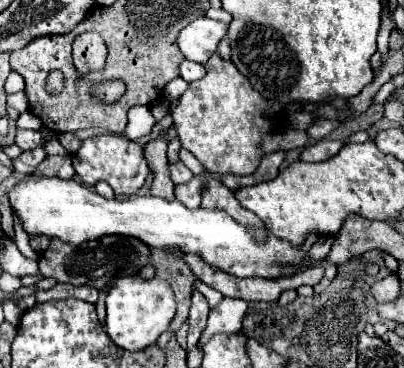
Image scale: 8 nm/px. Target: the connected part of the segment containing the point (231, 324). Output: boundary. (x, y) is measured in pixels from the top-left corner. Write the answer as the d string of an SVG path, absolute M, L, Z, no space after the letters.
M223 298L221 304L209 312L207 320L207 330L201 336L201 344L207 342L215 332L223 334L233 334L241 330L241 320L247 312L247 302L239 298Z

